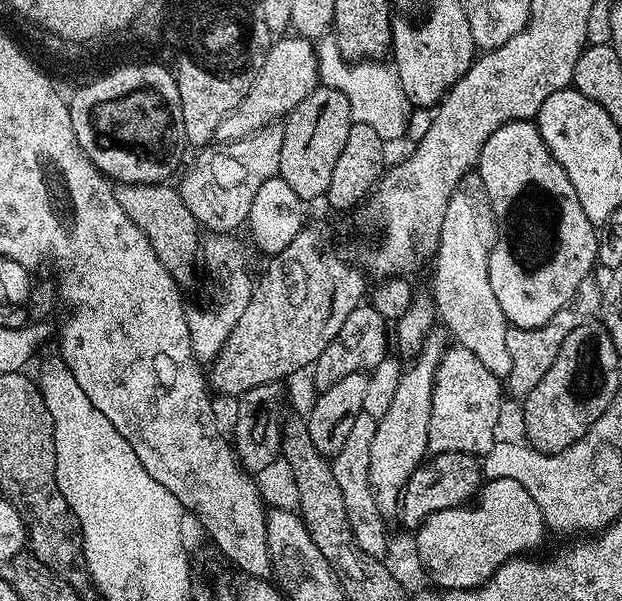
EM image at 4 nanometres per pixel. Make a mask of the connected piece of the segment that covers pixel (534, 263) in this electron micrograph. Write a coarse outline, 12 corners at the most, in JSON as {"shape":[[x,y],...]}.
{"shape":[[536,121],[491,132],[475,170],[510,326],[539,328],[598,265]]}

